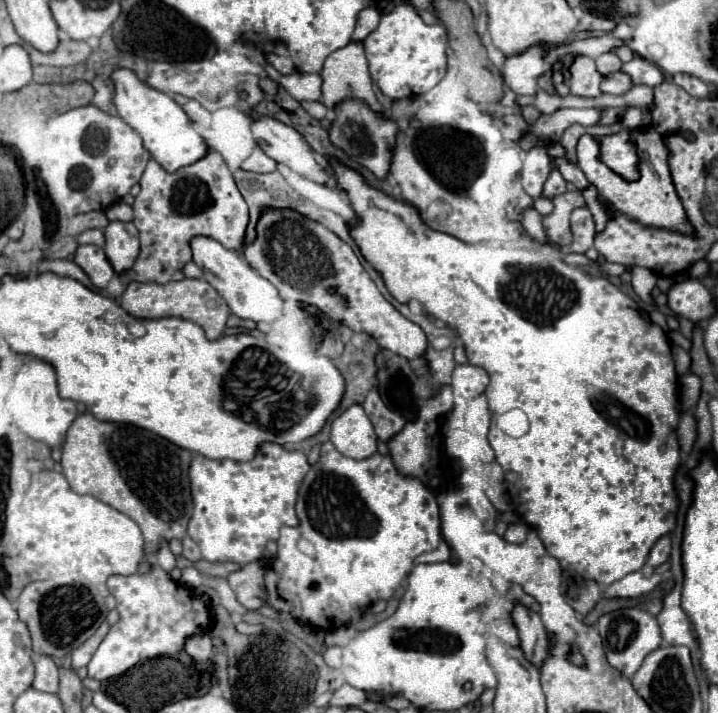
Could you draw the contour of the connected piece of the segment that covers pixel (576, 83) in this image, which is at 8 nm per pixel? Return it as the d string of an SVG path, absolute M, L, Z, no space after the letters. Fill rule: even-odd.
M575 55L571 67L569 67L569 93L579 97L599 97L599 83L601 75L595 67L595 61L585 55Z

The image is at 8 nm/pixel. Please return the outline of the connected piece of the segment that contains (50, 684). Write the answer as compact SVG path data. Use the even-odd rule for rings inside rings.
M41 655L35 661L35 679L33 679L33 689L45 691L45 693L57 693L59 689L59 671L57 665L51 657Z

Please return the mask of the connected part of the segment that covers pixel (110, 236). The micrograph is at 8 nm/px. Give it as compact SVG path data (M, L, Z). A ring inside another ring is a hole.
M109 223L105 227L105 255L115 273L127 271L139 255L139 233L133 223Z

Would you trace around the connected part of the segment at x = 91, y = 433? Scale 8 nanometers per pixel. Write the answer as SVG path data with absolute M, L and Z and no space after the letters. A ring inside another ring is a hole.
M89 411L71 423L63 449L61 467L75 493L93 495L131 517L143 531L145 553L155 553L161 539L183 539L189 523L189 463L191 451L167 439L127 423L95 419Z

